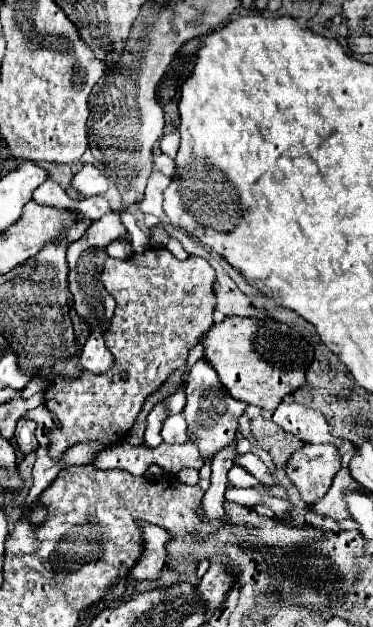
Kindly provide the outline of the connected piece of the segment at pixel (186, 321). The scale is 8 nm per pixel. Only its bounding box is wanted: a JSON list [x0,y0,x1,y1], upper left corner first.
[45,248,215,460]

